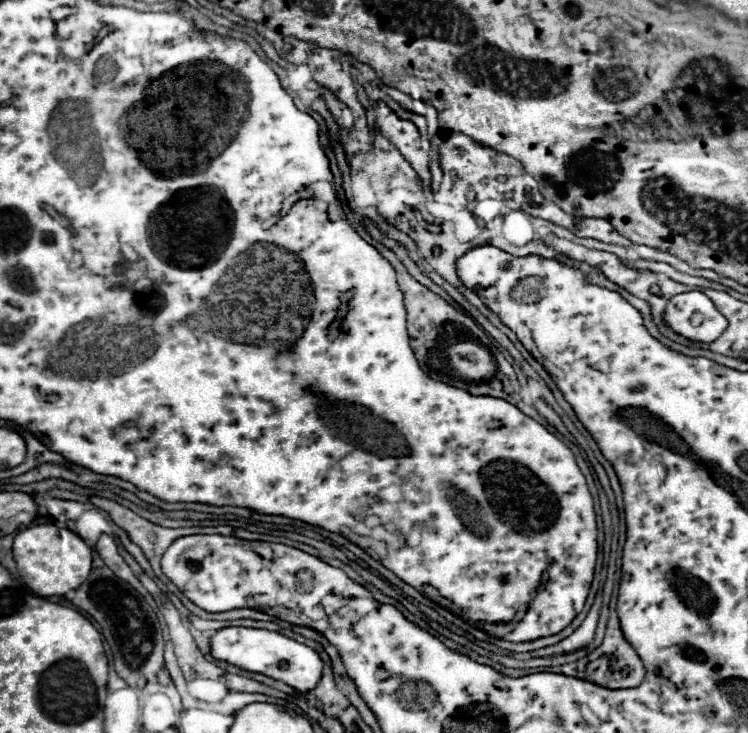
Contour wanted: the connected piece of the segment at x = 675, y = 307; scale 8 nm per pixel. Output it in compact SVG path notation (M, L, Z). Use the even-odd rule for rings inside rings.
M699 290L677 294L663 312L665 324L691 342L713 342L727 328L725 316Z

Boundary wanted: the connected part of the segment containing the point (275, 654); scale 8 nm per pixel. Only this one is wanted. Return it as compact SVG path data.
M229 626L221 628L211 636L211 656L215 660L223 660L227 664L233 664L241 670L249 672L261 672L269 678L281 680L295 688L297 692L307 692L317 686L321 672L323 672L323 662L319 654L305 646L295 642L293 638L287 638L279 632L269 632L269 630L259 630L259 628L243 628L243 626Z

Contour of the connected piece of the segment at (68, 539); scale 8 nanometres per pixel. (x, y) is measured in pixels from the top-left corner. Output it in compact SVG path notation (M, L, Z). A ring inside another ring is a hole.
M55 524L27 526L17 532L13 542L13 556L21 574L21 580L37 596L65 596L79 588L91 572L91 548L71 530L57 528Z

